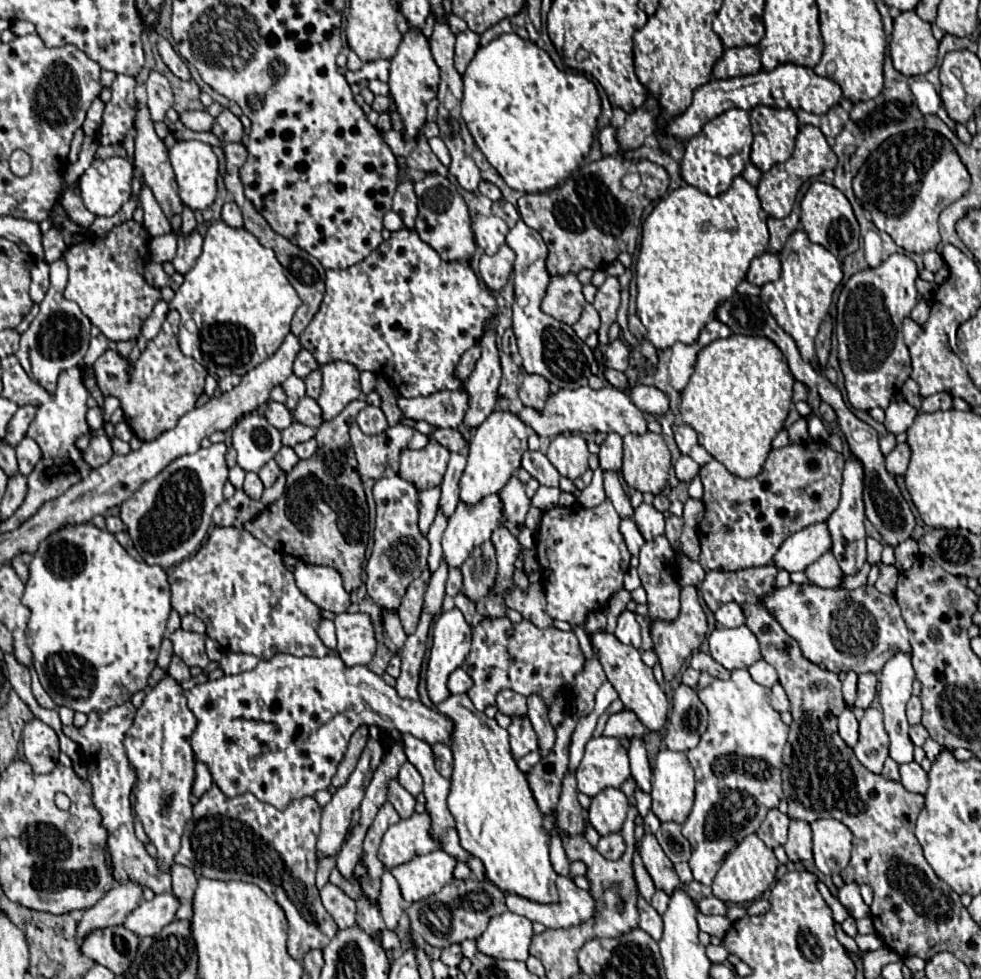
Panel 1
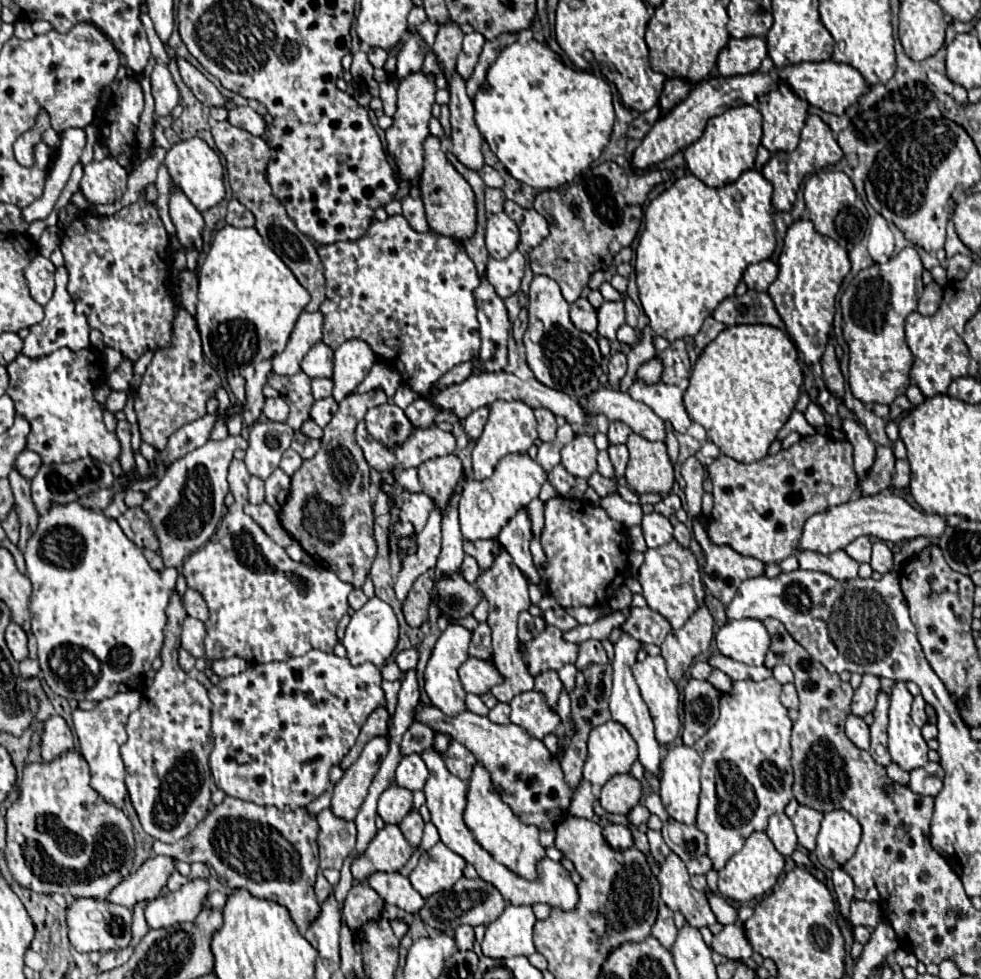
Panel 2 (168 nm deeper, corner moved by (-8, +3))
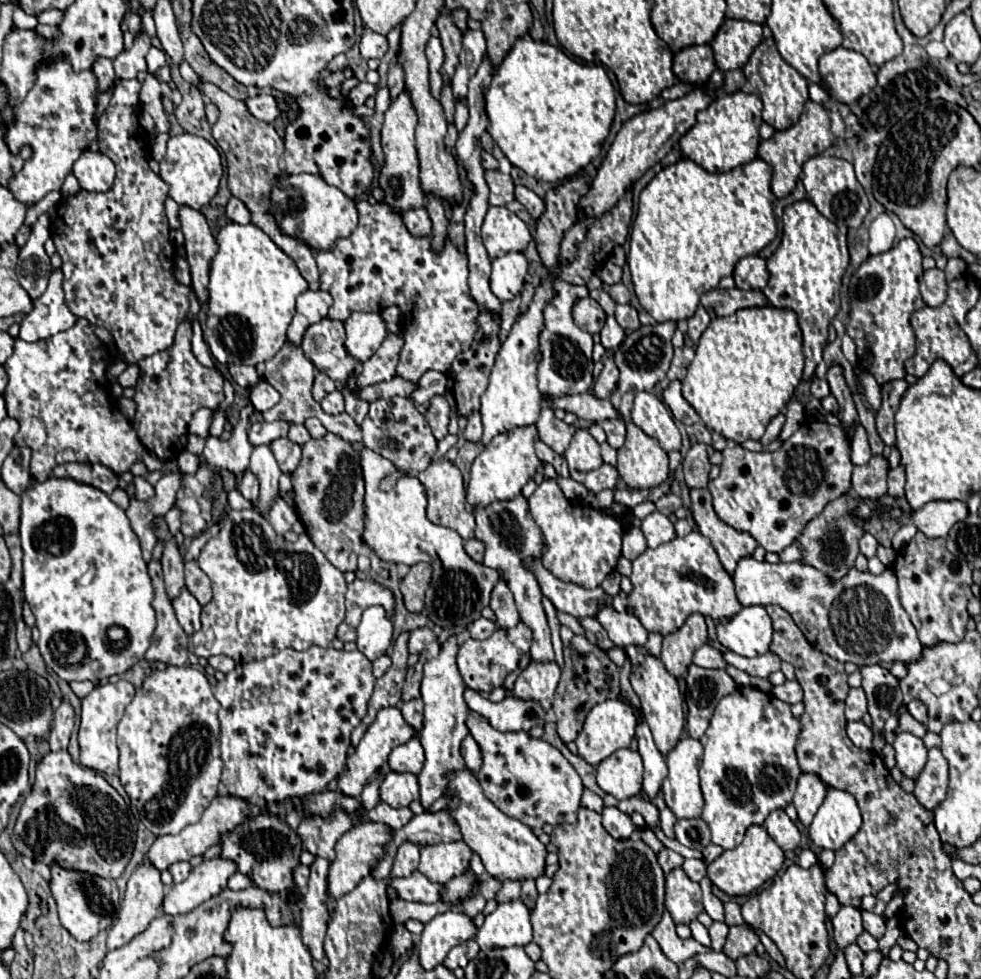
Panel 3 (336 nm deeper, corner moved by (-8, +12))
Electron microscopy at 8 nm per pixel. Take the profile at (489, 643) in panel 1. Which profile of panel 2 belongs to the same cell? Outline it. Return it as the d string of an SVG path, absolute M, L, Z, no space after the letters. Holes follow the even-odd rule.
M546 626L532 642L522 648L522 656L528 664L532 676L542 672L542 668L560 670L566 662L576 662L578 644L570 644L562 638L562 632L554 626Z

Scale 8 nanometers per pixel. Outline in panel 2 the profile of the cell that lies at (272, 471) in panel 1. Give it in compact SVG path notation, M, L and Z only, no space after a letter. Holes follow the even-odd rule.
M280 468L266 480L266 502L274 508L276 514L280 514L280 504L276 502L276 494L282 488L290 488L290 476L286 476Z

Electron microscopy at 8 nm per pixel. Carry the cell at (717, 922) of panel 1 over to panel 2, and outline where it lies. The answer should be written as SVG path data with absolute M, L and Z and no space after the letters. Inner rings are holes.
M670 854L664 860L658 872L658 880L662 886L664 904L674 912L682 912L682 916L690 926L702 928L702 926L712 926L716 922L716 916L710 910L706 894L696 892L690 886L686 864L676 854Z

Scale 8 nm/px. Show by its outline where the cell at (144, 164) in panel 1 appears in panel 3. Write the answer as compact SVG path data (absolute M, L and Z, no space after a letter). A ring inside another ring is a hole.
M180 207L178 211L180 217L180 231L184 233L184 249L186 249L186 261L190 265L192 273L192 285L200 301L208 299L208 271L210 271L210 261L218 251L216 239L206 223L206 217L192 209L192 207Z

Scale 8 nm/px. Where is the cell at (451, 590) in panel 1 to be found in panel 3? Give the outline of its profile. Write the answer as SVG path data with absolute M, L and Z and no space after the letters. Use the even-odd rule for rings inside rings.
M468 539L464 541L464 549L466 553L476 561L476 563L482 563L482 555L484 555L484 543L478 541L478 539Z

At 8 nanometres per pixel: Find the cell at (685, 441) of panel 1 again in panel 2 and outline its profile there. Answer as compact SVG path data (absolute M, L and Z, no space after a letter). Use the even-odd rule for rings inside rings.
M634 382L628 390L628 394L634 400L640 400L644 404L648 404L664 422L672 424L672 428L676 432L686 432L692 424L684 404L682 404L682 390L674 384L642 384L642 382Z

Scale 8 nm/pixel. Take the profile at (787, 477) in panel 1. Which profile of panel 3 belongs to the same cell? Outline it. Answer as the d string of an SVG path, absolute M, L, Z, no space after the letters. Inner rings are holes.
M808 421L782 443L774 453L754 453L740 445L722 451L720 475L708 485L716 515L734 527L752 535L766 551L780 553L796 543L806 523L822 509L850 491L854 463L850 459L850 439L840 427L826 421Z

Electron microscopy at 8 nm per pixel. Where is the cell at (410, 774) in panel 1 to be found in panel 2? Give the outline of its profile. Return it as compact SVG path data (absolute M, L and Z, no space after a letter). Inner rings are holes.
M410 754L410 756L402 756L398 768L396 768L396 784L408 790L422 790L426 784L426 776L428 776L428 768L422 760L420 754Z

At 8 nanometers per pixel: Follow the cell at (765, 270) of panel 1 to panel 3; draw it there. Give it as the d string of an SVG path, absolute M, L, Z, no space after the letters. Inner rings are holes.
M750 255L736 263L732 277L738 289L764 289L770 273L766 269L766 261L760 255Z

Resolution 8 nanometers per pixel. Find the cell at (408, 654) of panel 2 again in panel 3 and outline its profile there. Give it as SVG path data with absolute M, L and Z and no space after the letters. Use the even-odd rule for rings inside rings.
M420 627L420 629L416 629L416 631L410 633L408 651L410 651L412 655L418 655L418 653L422 653L422 649L424 649L430 641L434 641L434 633L432 633L428 627Z

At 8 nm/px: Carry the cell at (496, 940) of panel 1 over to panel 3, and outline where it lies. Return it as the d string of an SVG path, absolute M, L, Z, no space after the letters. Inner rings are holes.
M522 899L500 903L496 911L484 919L484 925L474 939L482 951L512 945L524 947L532 941L530 909L522 903Z

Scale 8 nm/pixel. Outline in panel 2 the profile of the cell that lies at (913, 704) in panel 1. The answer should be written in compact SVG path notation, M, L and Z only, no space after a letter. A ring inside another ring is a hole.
M914 696L914 702L912 702L912 720L914 720L914 724L918 726L918 728L922 728L926 722L928 722L928 718L926 718L926 712L924 712L924 706L926 706L926 702L924 702L924 698L922 696Z

